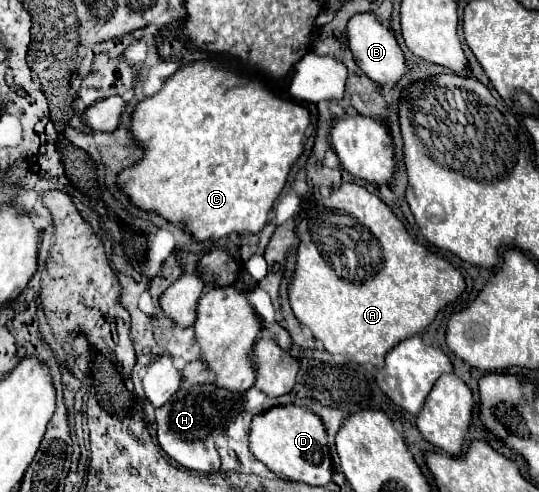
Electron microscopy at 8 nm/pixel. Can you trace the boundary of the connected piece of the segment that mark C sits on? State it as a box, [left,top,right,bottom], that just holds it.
[118,60,310,240]

